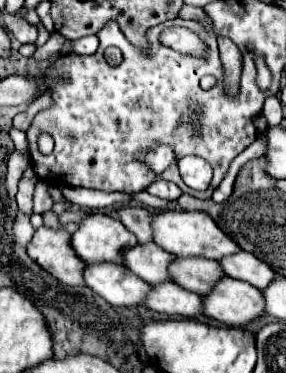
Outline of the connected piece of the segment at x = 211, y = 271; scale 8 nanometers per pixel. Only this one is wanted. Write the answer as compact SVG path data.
M173 257L167 271L177 285L199 295L209 293L213 283L225 275L217 261L209 261L205 257Z

